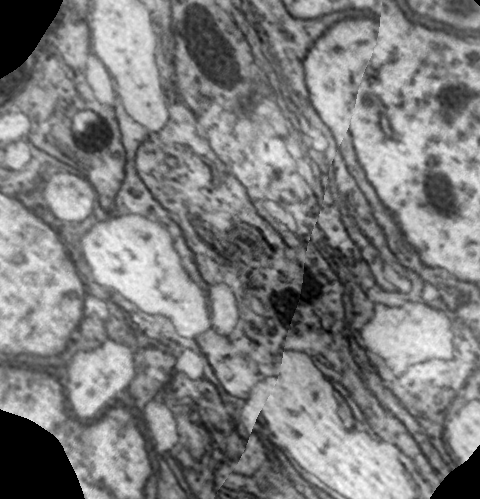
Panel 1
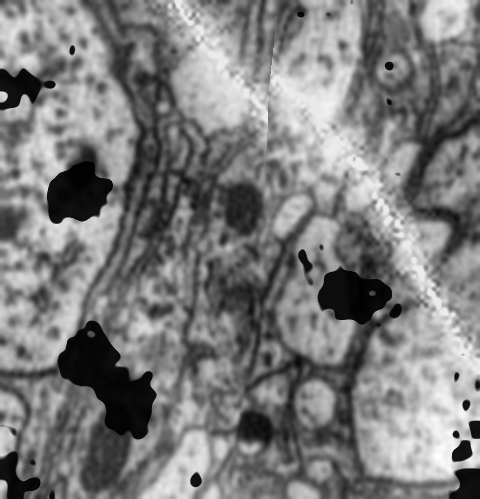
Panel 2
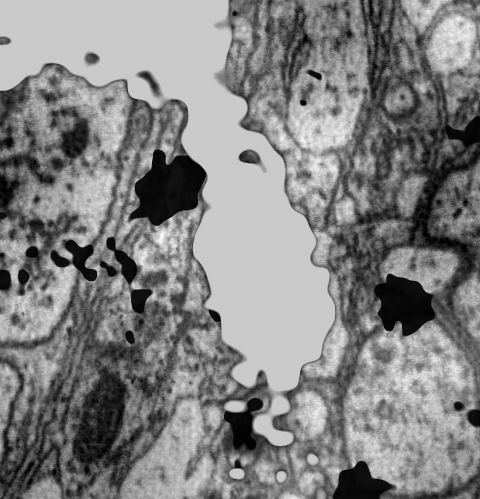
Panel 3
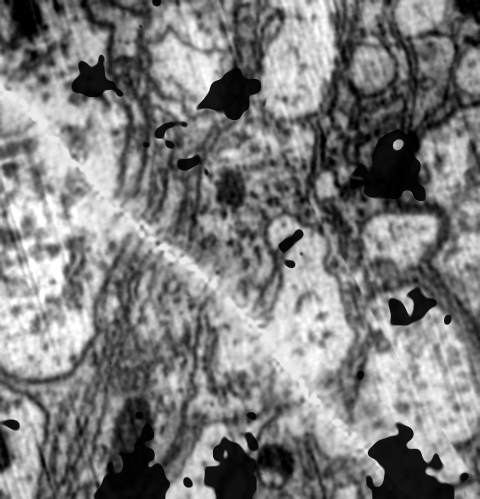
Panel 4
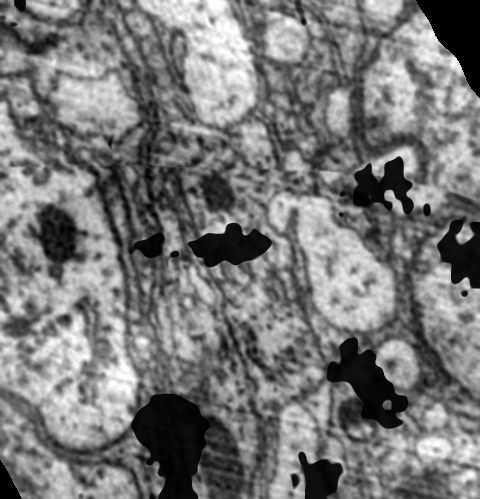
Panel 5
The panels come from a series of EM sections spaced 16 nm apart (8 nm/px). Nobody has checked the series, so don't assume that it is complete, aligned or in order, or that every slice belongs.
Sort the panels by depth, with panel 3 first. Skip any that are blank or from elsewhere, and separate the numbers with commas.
3, 2, 1, 5, 4

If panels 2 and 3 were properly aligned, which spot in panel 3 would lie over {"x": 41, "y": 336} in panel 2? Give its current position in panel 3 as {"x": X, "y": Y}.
{"x": 34, "y": 305}

